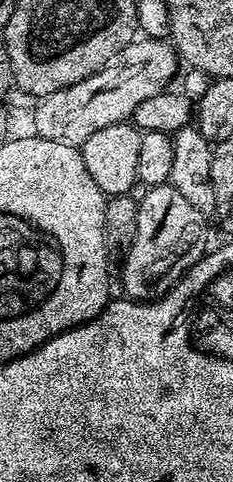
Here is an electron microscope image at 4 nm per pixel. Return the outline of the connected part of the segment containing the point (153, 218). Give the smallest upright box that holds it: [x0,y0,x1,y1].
[121,184,210,302]

